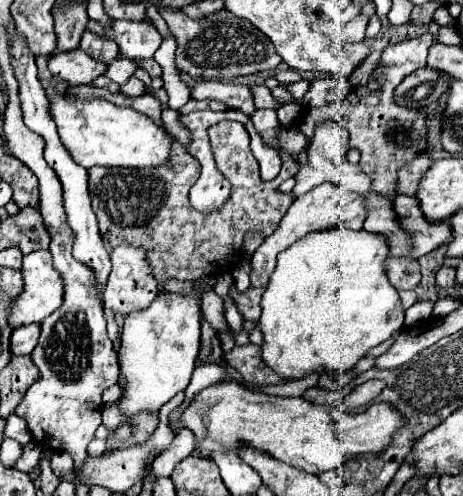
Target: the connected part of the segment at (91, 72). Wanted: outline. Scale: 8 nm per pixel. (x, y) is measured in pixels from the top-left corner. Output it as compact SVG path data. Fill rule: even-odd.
M76 48L62 54L52 54L48 62L48 70L54 76L66 80L70 86L80 86L80 84L90 84L96 76L104 74L106 64L94 62L88 54Z

